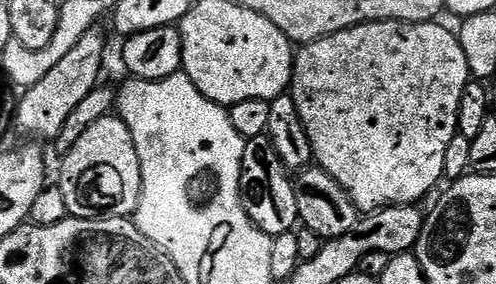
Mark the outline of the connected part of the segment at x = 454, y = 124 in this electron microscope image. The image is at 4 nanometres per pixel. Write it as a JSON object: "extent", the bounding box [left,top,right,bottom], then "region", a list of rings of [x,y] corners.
{"extent":[289,22,471,212],"region":[[[366,22],[363,26],[354,26],[345,32],[337,32],[333,36],[325,36],[316,42],[306,43],[296,53],[295,71],[291,74],[289,93],[297,104],[297,112],[301,112],[301,120],[305,124],[305,132],[309,132],[309,144],[314,161],[322,166],[325,172],[345,188],[355,201],[360,212],[379,210],[383,206],[404,206],[422,203],[422,198],[444,177],[445,154],[449,142],[453,140],[459,128],[459,105],[461,92],[465,92],[471,78],[469,64],[465,64],[465,52],[461,52],[461,44],[454,29],[446,30],[434,22]]]}

